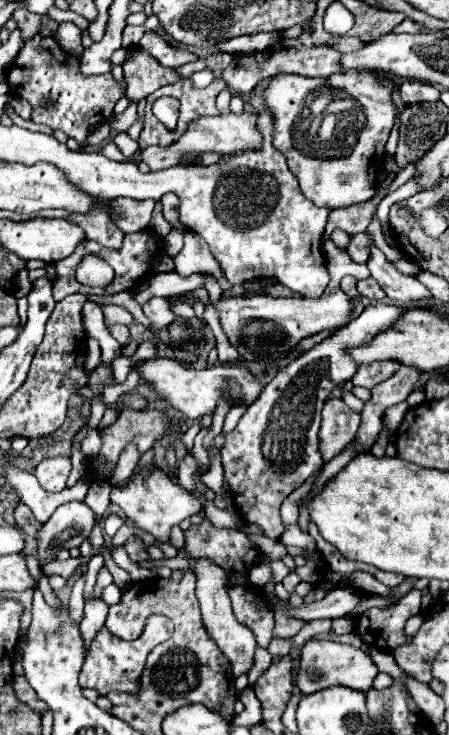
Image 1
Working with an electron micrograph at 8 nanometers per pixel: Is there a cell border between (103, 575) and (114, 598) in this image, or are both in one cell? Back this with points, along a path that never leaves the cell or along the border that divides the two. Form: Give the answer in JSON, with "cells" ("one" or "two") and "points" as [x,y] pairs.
{"cells":"two","points":[[100,600],[102,593],[104,592],[104,589],[108,586],[111,586],[113,583]]}

